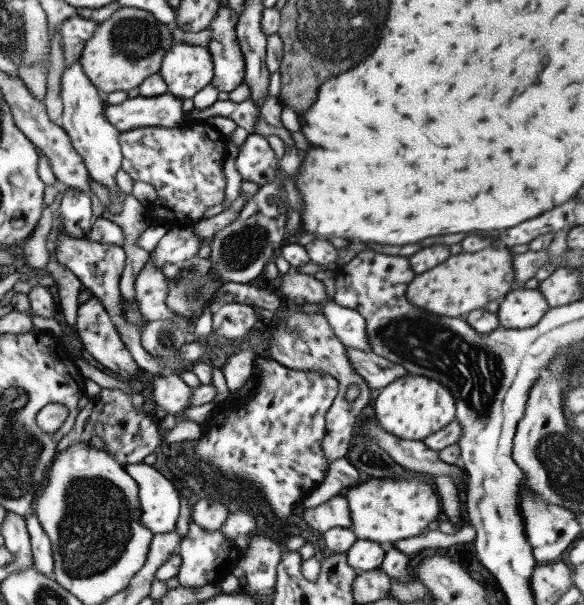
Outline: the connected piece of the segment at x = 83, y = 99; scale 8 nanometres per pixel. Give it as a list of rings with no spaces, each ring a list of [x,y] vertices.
[[[79,62],[62,71],[59,83],[60,100],[62,100],[62,116],[57,122],[66,133],[74,151],[80,155],[90,179],[100,183],[108,190],[110,203],[123,203],[124,191],[118,187],[114,175],[121,164],[121,153],[118,145],[119,132],[105,121],[104,96],[88,81],[79,67]]]

